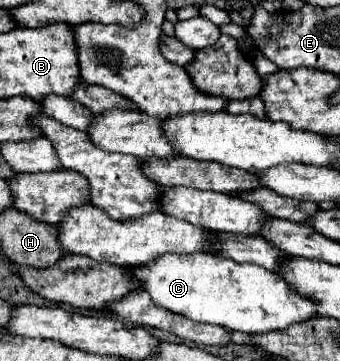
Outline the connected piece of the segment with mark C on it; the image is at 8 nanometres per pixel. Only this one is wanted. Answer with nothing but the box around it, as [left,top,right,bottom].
[131,254,317,334]

